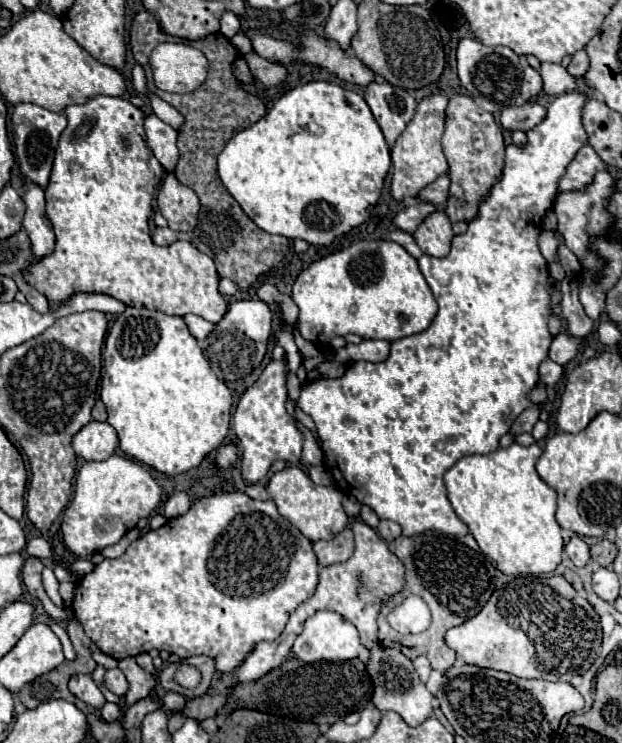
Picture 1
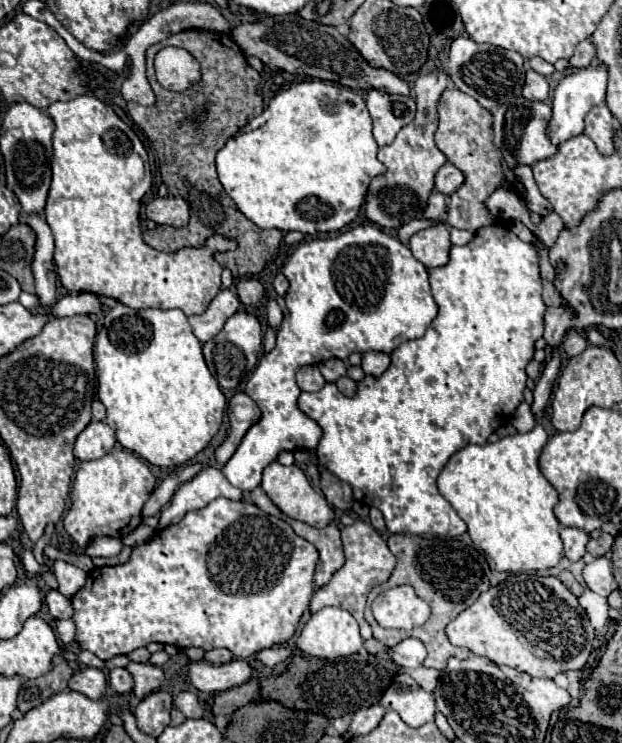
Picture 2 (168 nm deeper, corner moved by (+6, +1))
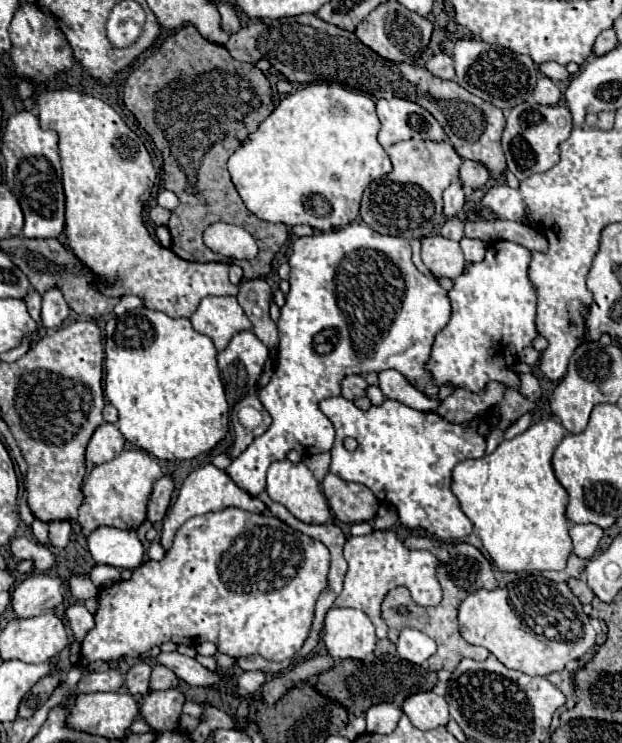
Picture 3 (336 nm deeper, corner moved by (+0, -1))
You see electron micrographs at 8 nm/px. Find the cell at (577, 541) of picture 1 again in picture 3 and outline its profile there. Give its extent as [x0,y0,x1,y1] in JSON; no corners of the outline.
[569,525,603,559]

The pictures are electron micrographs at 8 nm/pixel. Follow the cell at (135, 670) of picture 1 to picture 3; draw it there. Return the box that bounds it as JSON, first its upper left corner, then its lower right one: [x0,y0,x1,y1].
[151,665,179,689]

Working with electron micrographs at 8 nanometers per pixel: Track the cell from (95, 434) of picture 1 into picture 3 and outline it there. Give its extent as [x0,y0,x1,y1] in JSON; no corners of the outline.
[87,423,125,465]

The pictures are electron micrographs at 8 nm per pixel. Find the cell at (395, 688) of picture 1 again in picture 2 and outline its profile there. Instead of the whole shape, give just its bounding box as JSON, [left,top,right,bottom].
[379,669,435,727]

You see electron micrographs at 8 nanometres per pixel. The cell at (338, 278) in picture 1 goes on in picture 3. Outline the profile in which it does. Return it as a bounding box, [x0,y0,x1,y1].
[225,221,451,495]

